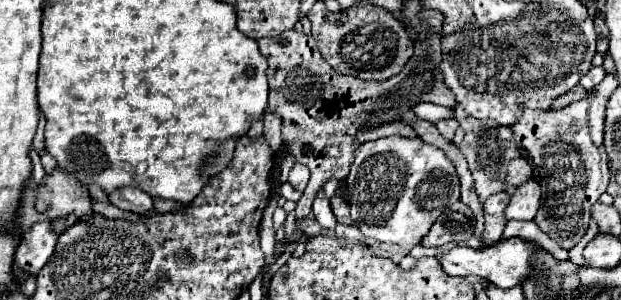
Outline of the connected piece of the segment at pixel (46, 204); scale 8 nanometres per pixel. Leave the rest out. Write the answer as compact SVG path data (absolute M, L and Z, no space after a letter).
M55 170L53 174L45 176L43 184L39 186L35 206L51 220L67 218L69 214L75 214L77 220L95 216L89 200L89 190L77 184L77 178L65 174L63 170Z

